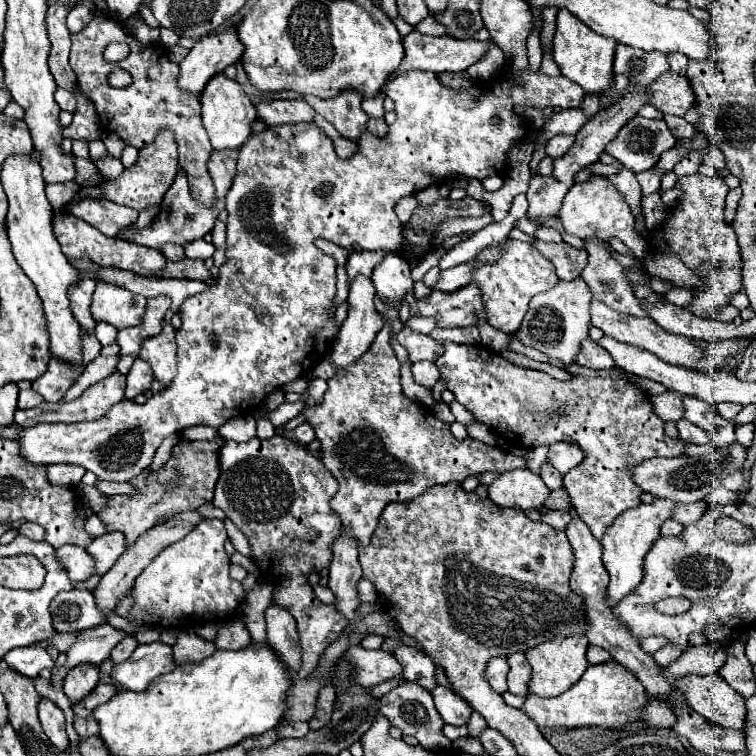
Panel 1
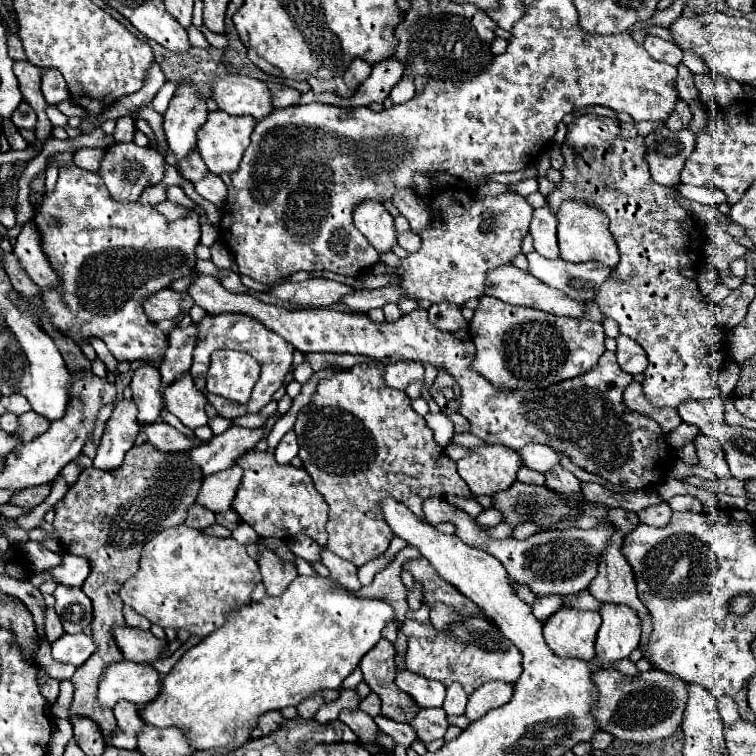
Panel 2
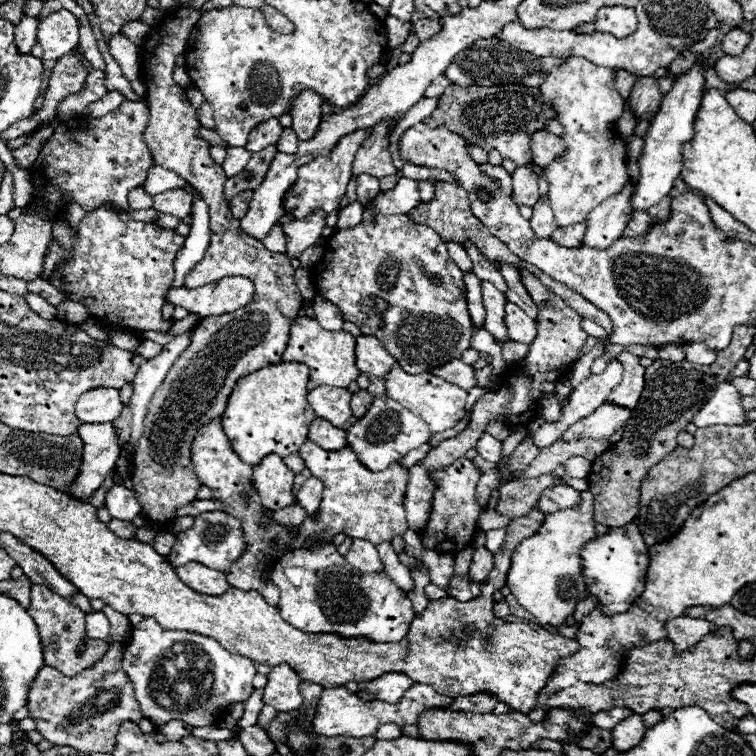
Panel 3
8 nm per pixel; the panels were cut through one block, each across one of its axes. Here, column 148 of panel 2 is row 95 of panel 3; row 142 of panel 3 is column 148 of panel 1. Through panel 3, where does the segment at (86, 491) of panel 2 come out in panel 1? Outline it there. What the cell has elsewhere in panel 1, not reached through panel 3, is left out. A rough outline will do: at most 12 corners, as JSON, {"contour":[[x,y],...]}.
{"contour":[[180,442],[134,496],[110,496],[108,532],[140,534],[212,502],[218,446]]}

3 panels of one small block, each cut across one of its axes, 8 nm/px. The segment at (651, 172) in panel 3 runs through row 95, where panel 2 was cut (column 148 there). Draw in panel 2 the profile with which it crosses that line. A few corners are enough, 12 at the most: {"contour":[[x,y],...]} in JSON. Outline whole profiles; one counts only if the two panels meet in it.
{"contour":[[122,660],[104,670],[98,704],[144,706],[158,692],[152,666]]}

